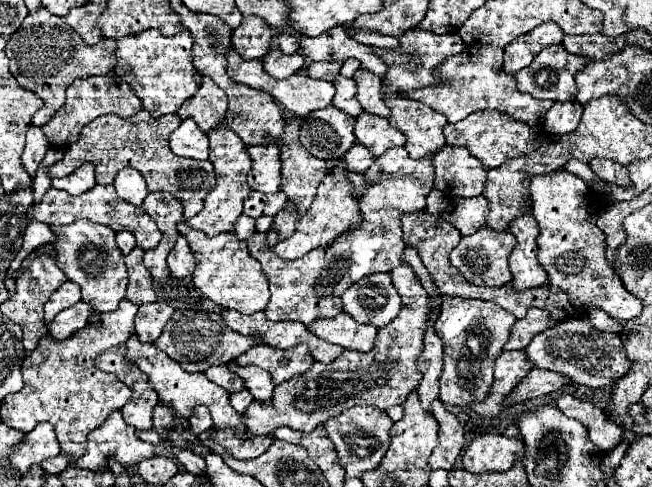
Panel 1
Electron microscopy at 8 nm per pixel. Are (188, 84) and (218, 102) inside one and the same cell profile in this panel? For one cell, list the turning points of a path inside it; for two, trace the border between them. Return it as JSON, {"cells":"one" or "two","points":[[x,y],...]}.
{"cells":"two","points":[[178,114],[180,107],[188,99],[191,99],[198,92],[198,89],[202,84],[203,76]]}

